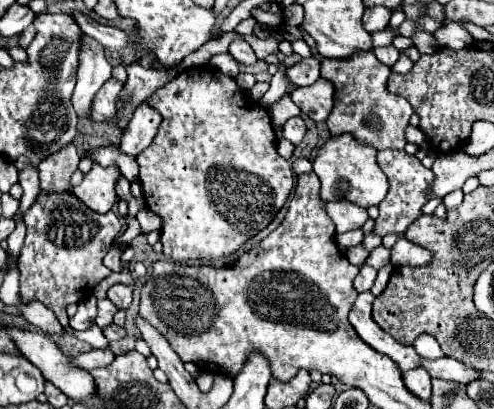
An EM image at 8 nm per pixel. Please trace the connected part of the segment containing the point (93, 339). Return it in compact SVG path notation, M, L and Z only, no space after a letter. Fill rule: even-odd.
M68 326L64 329L64 332L77 339L81 339L81 341L87 341L91 347L99 347L99 349L101 349L101 347L107 347L107 345L109 345L107 337L105 337L105 335L101 333L101 329L97 329L97 327L91 327L91 329L87 329L87 331L77 331Z

